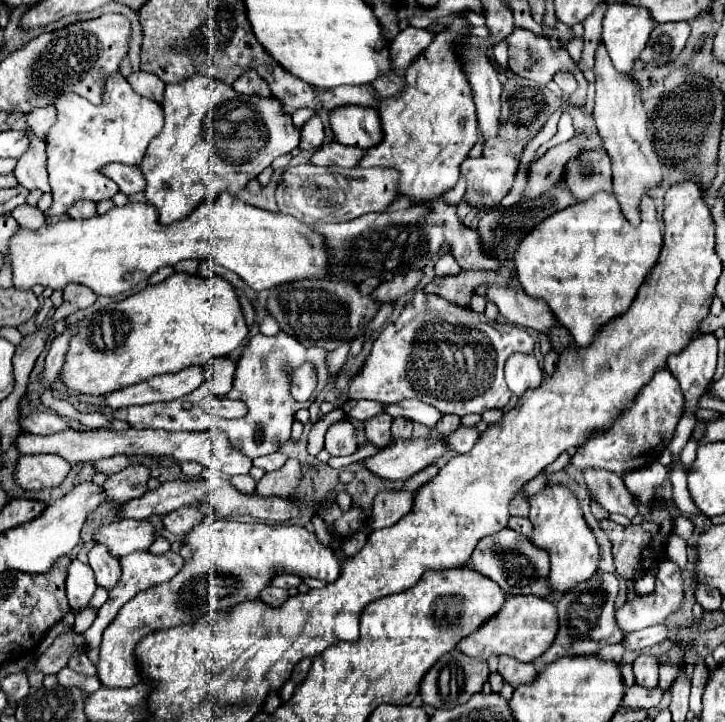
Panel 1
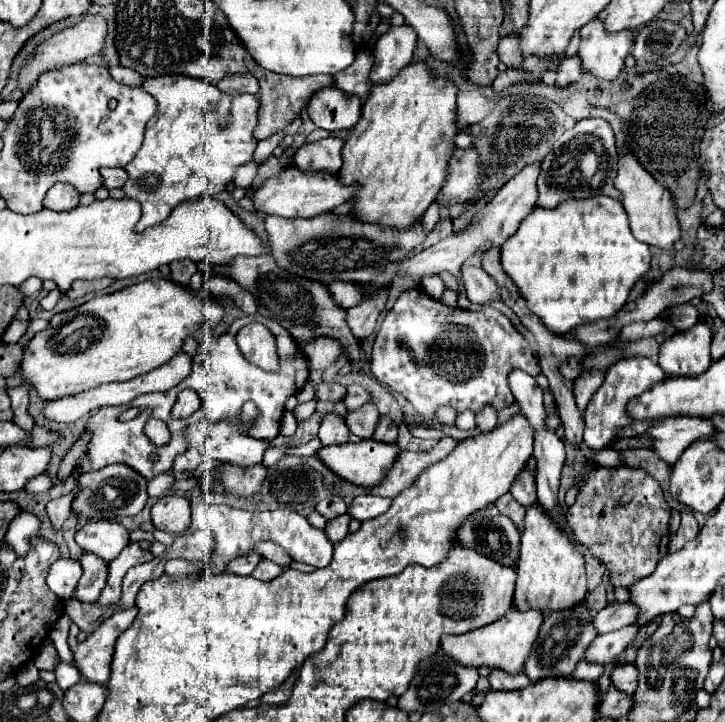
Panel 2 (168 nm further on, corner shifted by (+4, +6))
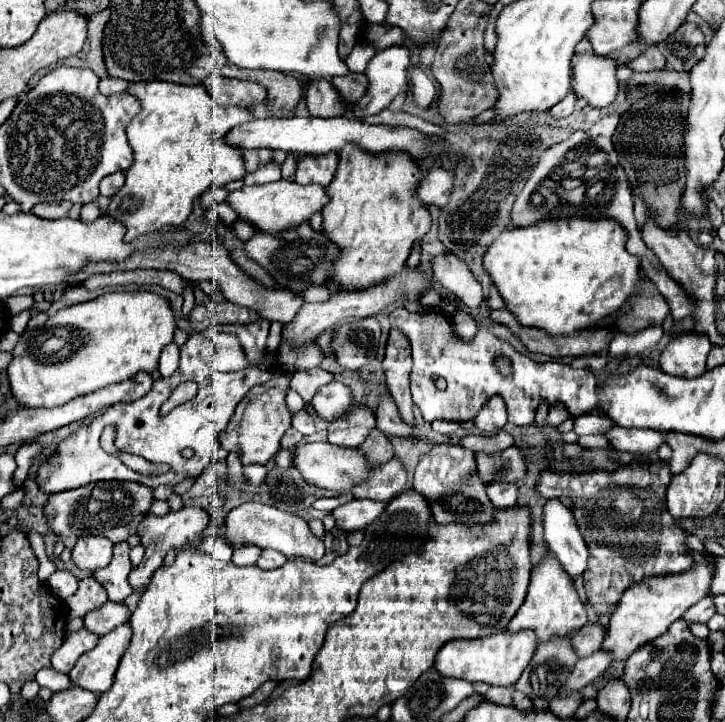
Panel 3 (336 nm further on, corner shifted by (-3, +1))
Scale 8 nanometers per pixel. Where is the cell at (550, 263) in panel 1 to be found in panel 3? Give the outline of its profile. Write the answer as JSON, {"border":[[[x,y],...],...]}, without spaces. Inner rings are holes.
{"border":[[[556,218],[556,220],[540,220],[536,222],[534,226],[526,226],[526,228],[512,228],[512,230],[504,230],[498,240],[494,240],[494,244],[490,246],[490,250],[486,252],[484,256],[484,268],[486,272],[492,276],[492,282],[496,284],[500,296],[504,298],[506,302],[506,308],[518,318],[518,322],[526,324],[526,326],[536,326],[536,328],[542,328],[546,330],[548,334],[554,334],[554,336],[560,336],[560,334],[572,334],[576,330],[582,330],[582,328],[590,328],[594,324],[598,324],[602,318],[608,318],[612,316],[616,310],[622,308],[622,304],[632,296],[638,280],[640,280],[640,258],[630,254],[626,250],[626,242],[628,242],[628,234],[626,230],[622,228],[622,224],[618,224],[616,220],[606,220],[606,218],[600,218],[600,220],[588,220],[588,218]]]}

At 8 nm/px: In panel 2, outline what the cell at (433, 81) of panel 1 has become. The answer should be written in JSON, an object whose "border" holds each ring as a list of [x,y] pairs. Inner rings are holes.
{"border":[[[413,61],[399,71],[387,85],[375,85],[367,103],[363,105],[359,123],[351,129],[351,135],[345,141],[341,151],[343,167],[339,171],[339,181],[343,185],[359,183],[359,195],[355,195],[351,215],[363,223],[379,223],[379,227],[411,227],[415,219],[421,219],[427,207],[435,201],[443,181],[447,177],[449,157],[455,149],[453,137],[457,135],[455,127],[455,105],[457,87],[449,79],[437,77],[423,61]]]}

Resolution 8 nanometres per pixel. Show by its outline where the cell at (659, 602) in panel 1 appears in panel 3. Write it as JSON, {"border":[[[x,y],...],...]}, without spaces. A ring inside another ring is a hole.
{"border":[[[586,624],[584,628],[572,634],[574,648],[580,658],[586,658],[588,654],[600,650],[604,638],[606,638],[606,626],[602,624]]]}

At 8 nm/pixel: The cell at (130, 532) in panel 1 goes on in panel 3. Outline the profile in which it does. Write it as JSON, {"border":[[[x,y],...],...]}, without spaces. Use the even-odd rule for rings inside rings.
{"border":[[[82,536],[72,548],[72,560],[78,568],[96,572],[110,564],[114,544],[106,536]]]}

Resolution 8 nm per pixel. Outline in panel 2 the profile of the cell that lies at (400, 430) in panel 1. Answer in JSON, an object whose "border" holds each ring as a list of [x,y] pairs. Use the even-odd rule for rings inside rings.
{"border":[[[381,417],[379,423],[377,423],[375,433],[371,435],[371,439],[381,441],[381,443],[395,443],[395,439],[397,439],[397,427],[391,423],[389,417]]]}

